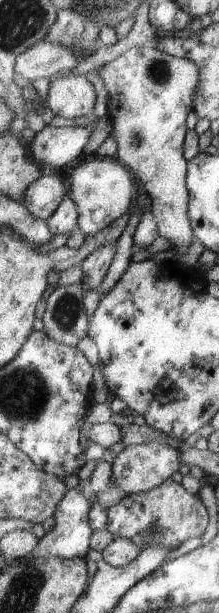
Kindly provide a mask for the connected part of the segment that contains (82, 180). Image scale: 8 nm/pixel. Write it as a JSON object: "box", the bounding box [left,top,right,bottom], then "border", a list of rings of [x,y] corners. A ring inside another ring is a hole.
{"box":[65,157,140,237],"border":[[[98,157],[65,171],[69,193],[79,208],[79,228],[87,237],[94,236],[115,223],[131,210],[134,198],[140,193],[138,180],[133,172],[118,158]]]}

